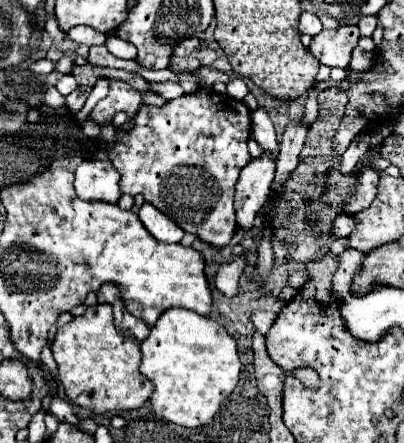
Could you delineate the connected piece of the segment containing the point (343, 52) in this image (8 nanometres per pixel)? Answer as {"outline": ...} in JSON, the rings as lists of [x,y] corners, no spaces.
{"outline":[[[341,26],[333,30],[323,30],[319,36],[313,36],[309,52],[329,68],[347,68],[351,60],[351,52],[357,46],[359,28],[357,26]]]}

